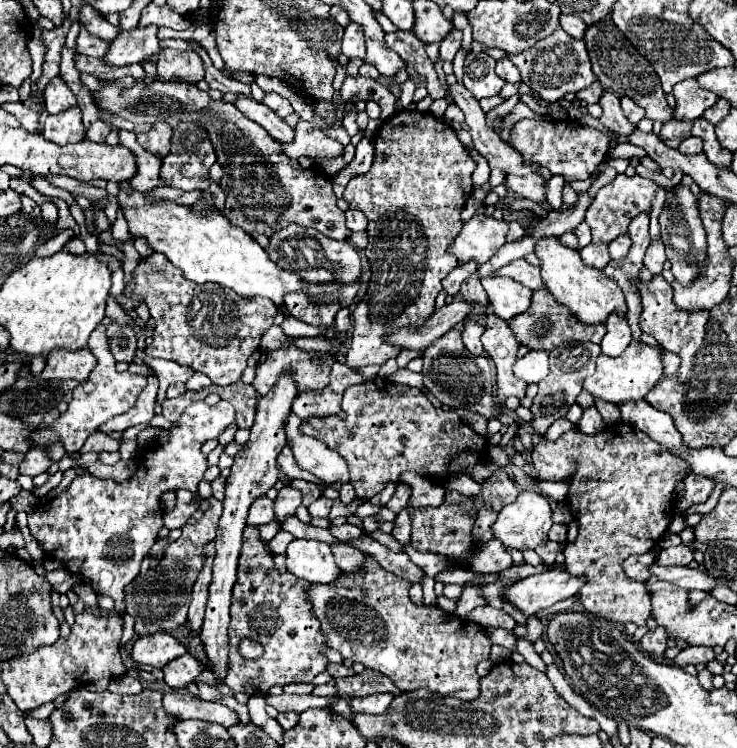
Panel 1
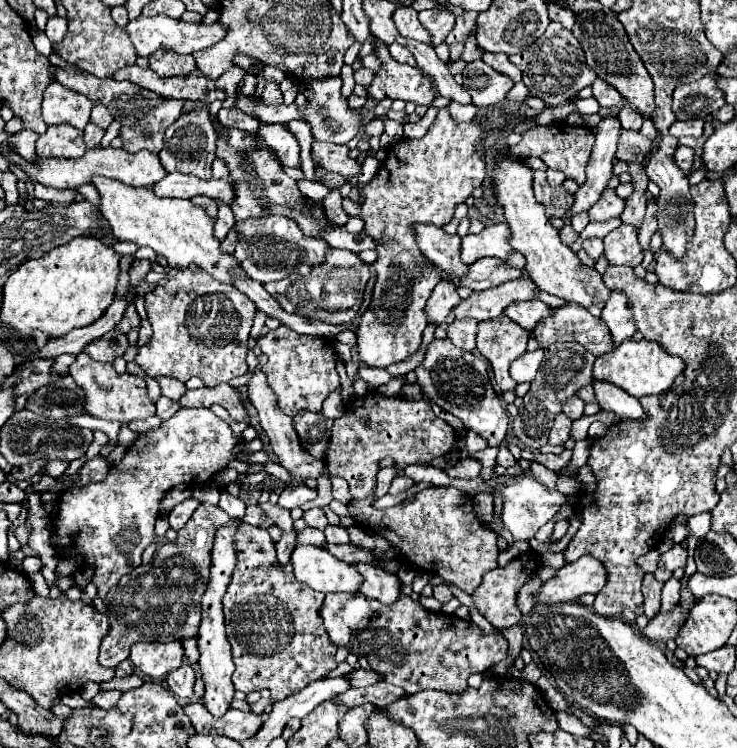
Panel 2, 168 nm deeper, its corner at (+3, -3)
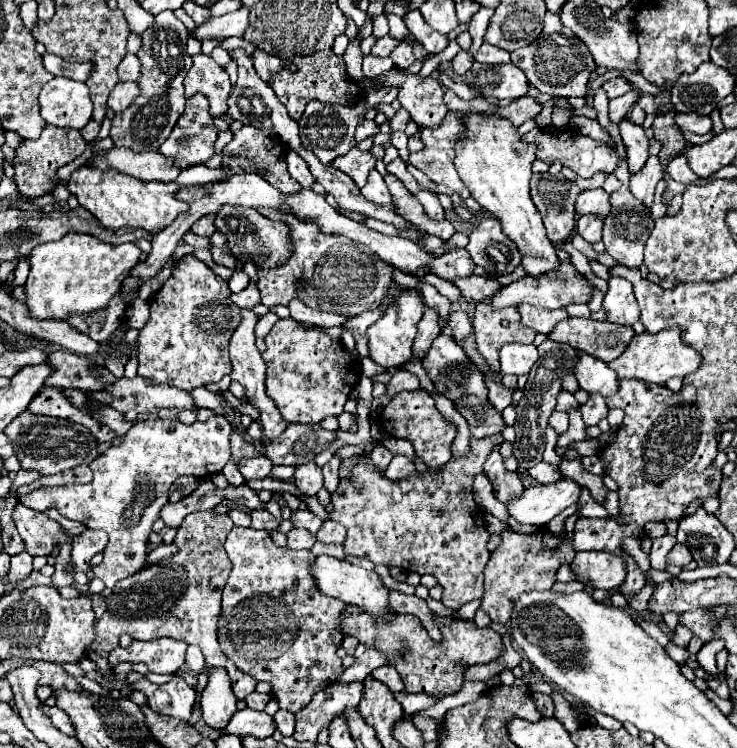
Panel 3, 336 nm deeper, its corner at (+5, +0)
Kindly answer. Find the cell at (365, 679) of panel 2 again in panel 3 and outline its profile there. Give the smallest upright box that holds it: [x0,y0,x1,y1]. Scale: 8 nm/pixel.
[372,666,404,692]

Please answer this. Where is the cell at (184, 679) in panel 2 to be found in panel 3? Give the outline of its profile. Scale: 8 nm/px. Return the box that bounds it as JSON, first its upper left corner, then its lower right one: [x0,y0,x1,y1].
[148,676,196,720]

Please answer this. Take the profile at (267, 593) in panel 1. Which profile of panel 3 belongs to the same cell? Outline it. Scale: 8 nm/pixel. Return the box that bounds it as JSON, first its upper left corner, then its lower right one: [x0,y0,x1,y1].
[218,526,344,712]

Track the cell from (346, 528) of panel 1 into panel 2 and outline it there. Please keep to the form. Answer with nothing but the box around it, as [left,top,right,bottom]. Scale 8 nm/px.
[324,525,348,543]

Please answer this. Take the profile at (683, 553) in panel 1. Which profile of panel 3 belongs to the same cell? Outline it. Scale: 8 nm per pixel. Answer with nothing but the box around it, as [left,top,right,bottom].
[666,544,692,568]

